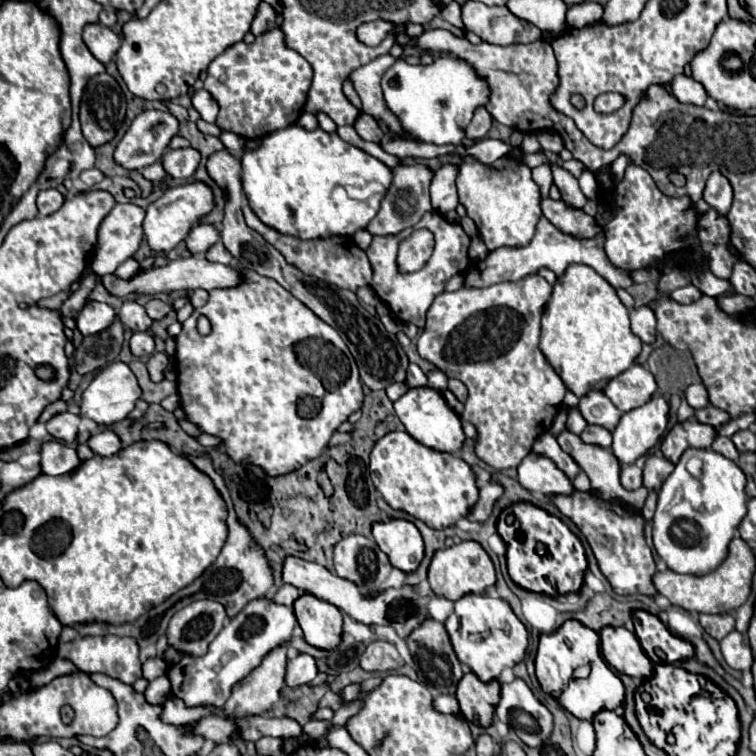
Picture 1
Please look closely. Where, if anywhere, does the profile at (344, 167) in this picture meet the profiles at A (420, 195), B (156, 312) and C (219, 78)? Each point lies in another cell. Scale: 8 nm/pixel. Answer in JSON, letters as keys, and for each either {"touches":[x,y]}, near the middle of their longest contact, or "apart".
{"A":{"touches":[375,215]},"B":"apart","C":{"touches":[279,130]}}

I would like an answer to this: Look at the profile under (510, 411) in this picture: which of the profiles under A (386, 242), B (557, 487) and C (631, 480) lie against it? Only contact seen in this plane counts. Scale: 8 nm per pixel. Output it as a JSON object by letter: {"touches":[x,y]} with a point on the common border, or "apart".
{"A":{"touches":[429,307]},"B":{"touches":[522,459]},"C":"apart"}

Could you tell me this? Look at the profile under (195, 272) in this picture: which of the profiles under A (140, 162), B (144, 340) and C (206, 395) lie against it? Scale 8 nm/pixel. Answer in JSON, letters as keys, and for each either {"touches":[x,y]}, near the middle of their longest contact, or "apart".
{"A":"apart","B":"apart","C":{"touches":[227,287]}}

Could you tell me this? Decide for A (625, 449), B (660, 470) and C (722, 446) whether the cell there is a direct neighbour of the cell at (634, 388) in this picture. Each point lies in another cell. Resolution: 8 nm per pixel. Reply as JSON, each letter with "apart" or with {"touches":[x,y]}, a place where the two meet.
{"A":{"touches":[640,406]},"B":"apart","C":"apart"}

